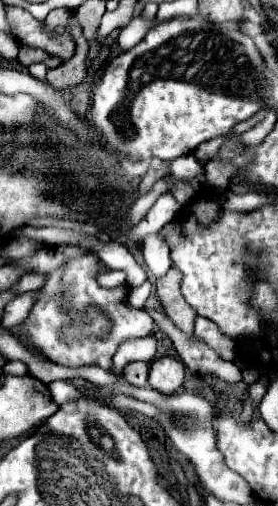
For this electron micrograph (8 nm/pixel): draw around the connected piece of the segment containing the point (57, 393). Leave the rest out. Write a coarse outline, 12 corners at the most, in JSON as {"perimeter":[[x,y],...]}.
{"perimeter":[[56,380],[48,385],[53,400],[61,405],[77,399],[72,382]]}

